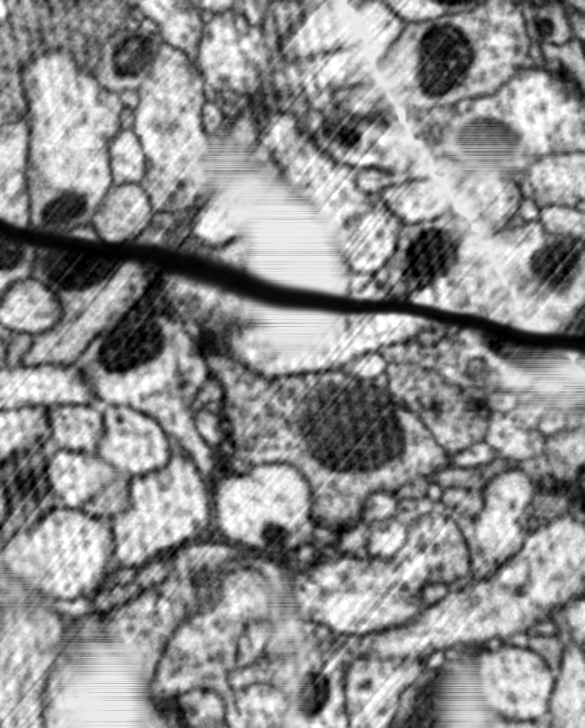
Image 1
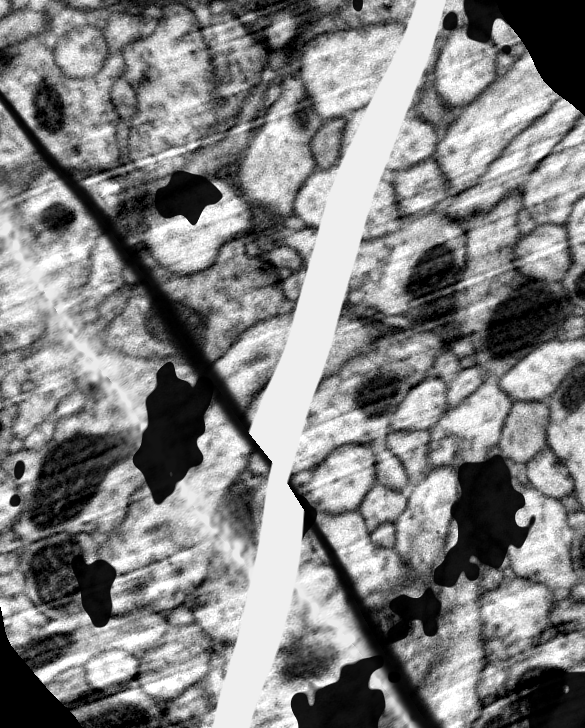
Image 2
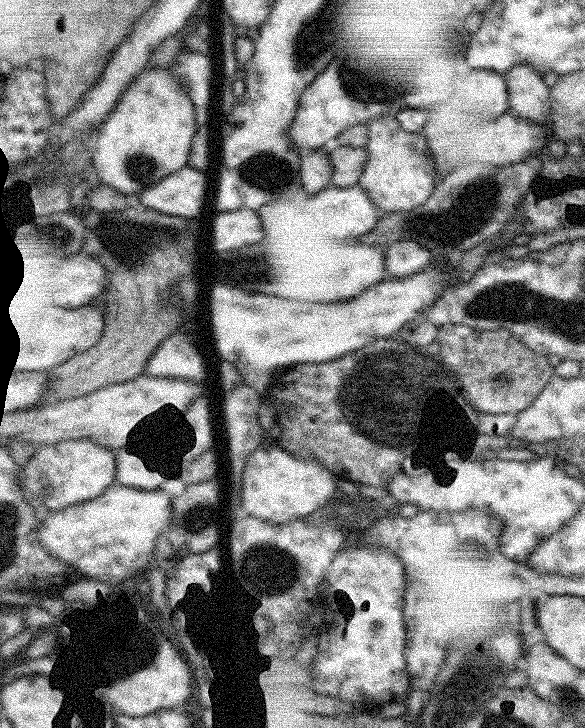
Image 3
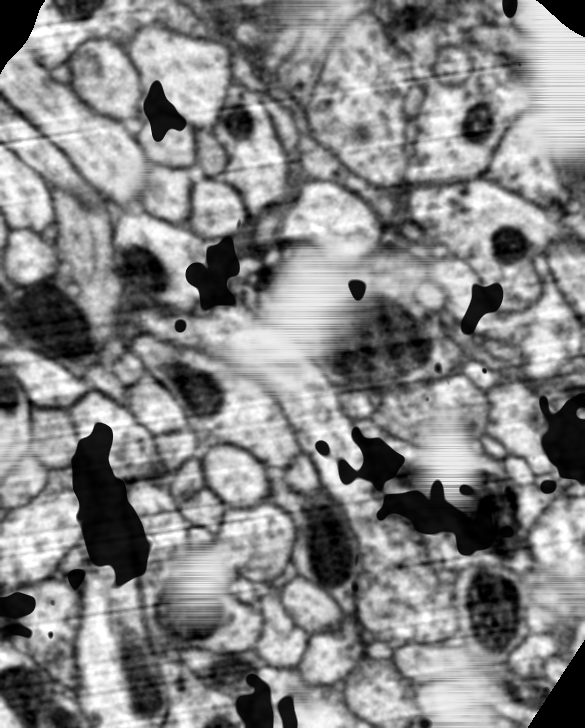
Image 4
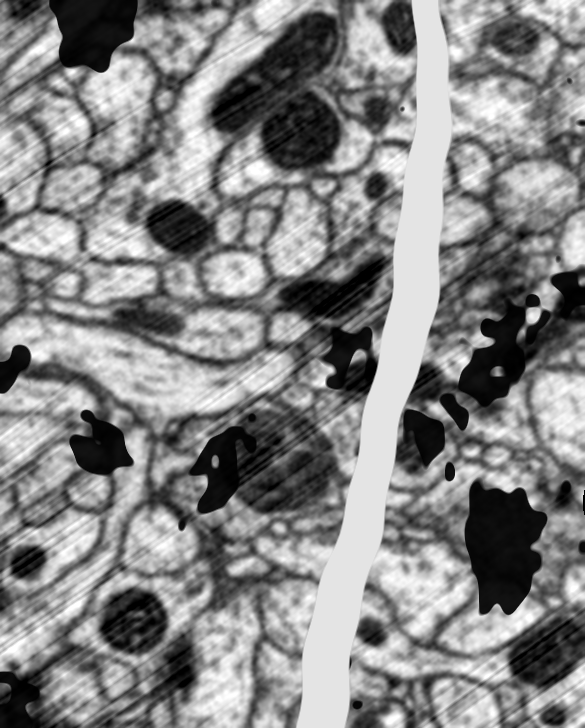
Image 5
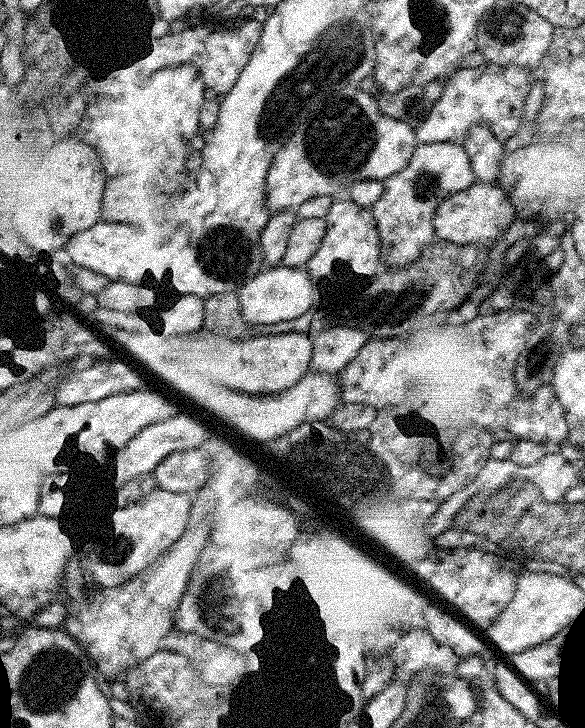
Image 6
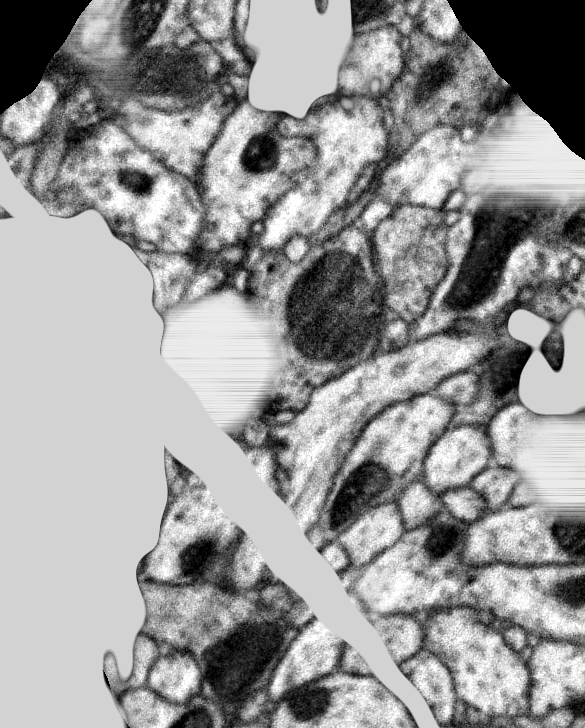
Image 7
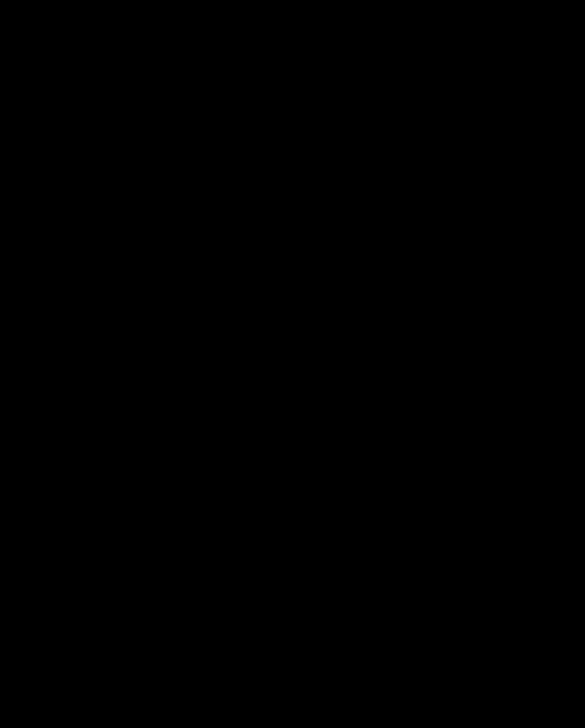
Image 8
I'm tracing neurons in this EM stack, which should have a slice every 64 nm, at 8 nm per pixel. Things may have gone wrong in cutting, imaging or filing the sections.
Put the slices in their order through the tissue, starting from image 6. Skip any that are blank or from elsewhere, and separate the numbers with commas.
6, 5, 3, 7, 4, 2, 1

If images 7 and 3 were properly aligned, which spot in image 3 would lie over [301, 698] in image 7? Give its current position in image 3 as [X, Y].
[142, 173]

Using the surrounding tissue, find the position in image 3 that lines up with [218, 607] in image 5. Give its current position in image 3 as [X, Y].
[355, 548]

